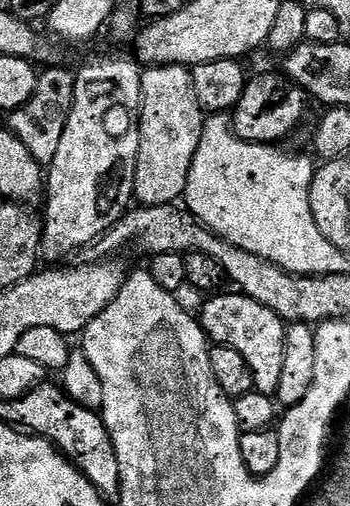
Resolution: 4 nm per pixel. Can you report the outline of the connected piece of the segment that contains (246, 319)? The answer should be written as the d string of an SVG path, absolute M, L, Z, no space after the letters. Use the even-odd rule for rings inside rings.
M240 291L233 293L218 292L210 296L209 301L199 312L199 320L205 336L213 345L232 347L239 351L253 372L254 390L268 397L273 397L279 387L279 379L283 376L283 359L285 355L285 337L287 322L271 307L263 307L263 303L255 303L255 299L245 296Z

